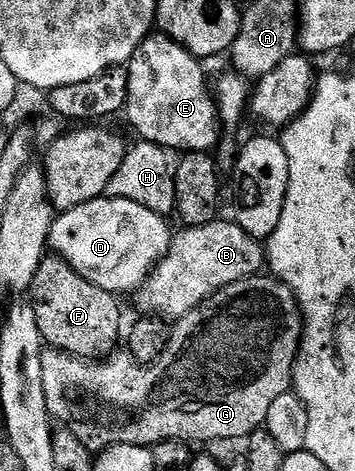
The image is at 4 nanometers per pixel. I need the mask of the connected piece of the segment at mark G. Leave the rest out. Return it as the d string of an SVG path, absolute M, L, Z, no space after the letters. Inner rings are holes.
M268 273L249 275L242 281L234 281L234 285L226 285L218 293L211 295L202 305L198 305L190 313L175 320L162 352L157 359L151 360L149 371L144 371L145 364L127 350L117 349L107 357L81 357L69 351L60 351L57 347L49 346L42 353L42 389L46 393L48 414L57 424L63 425L72 435L92 453L100 453L118 443L134 443L140 447L151 448L154 443L167 439L179 439L182 443L212 443L215 439L247 440L248 436L264 427L266 413L270 405L274 405L274 397L282 397L282 393L292 391L296 373L296 358L300 352L300 339L304 336L304 317L300 314L300 306L296 295L284 282Z

